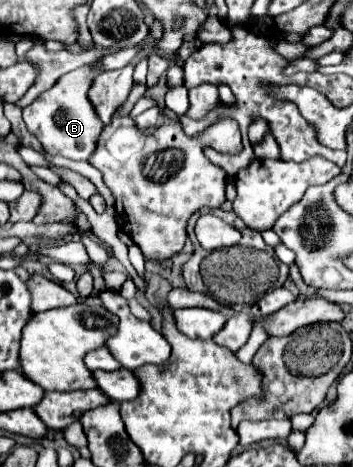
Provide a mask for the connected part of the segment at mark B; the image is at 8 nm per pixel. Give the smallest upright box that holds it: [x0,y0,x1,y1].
[22,48,138,160]

